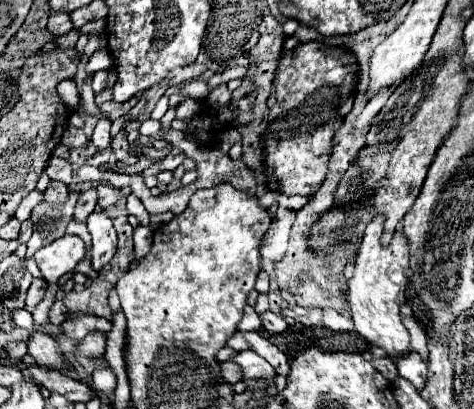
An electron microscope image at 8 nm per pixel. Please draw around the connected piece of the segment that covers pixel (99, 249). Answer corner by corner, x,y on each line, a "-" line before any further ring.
91,213
87,219
87,227
93,237
93,269
99,271
115,255
117,233
113,227
113,219
105,213

